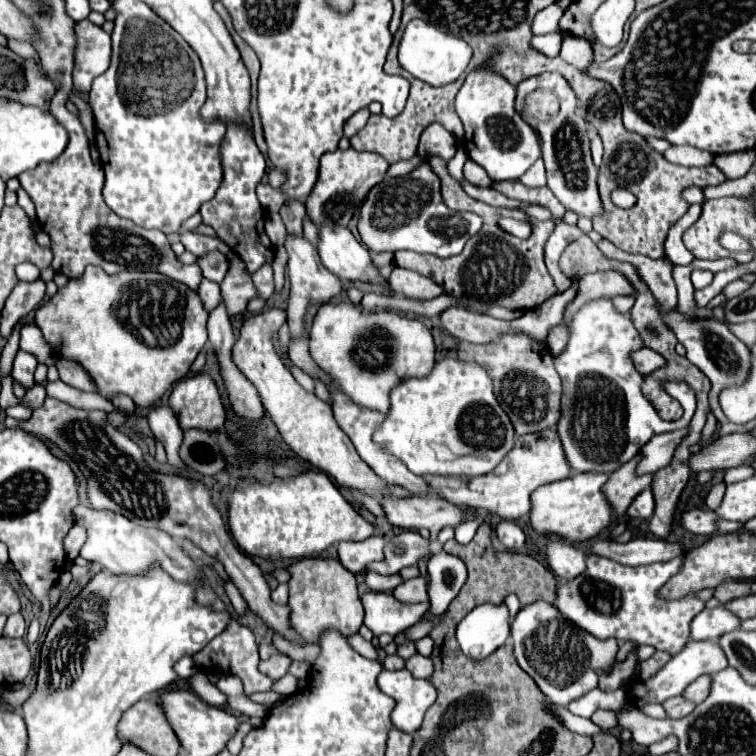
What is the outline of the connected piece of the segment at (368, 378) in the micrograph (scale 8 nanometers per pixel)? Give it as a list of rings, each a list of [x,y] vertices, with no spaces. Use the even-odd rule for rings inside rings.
[[[326,302],[314,316],[310,330],[310,356],[332,378],[338,392],[348,396],[354,404],[388,412],[388,392],[406,378],[426,376],[434,366],[434,340],[430,330],[420,320],[410,320],[392,310],[368,312],[352,302]]]

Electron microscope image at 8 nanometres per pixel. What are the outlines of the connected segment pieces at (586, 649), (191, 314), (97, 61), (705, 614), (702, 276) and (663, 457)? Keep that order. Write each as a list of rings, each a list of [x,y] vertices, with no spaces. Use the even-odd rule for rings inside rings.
[[[542,600],[524,606],[516,614],[510,638],[514,658],[520,668],[528,672],[548,700],[558,706],[568,706],[572,700],[576,700],[576,696],[596,688],[596,668],[610,670],[618,652],[616,640],[596,640],[594,636],[588,636],[588,632],[576,628],[576,624],[568,624],[568,620],[564,620],[564,616],[560,616],[552,604]]]
[[[88,266],[88,268],[84,270],[82,278],[70,280],[70,282],[66,284],[66,288],[58,290],[56,296],[52,296],[52,298],[50,298],[46,304],[42,304],[42,306],[38,308],[38,312],[36,312],[38,328],[42,330],[46,342],[56,350],[56,354],[60,354],[60,356],[64,356],[64,358],[70,358],[70,360],[74,360],[74,362],[78,362],[78,364],[82,364],[84,370],[86,370],[86,372],[92,376],[92,380],[96,382],[100,394],[102,394],[104,398],[110,398],[110,396],[114,396],[114,394],[128,394],[128,396],[136,402],[138,408],[150,408],[152,404],[156,404],[156,402],[160,400],[160,396],[162,396],[168,388],[172,388],[174,382],[178,382],[180,378],[184,378],[184,376],[190,372],[190,366],[192,366],[196,354],[202,350],[202,346],[204,346],[206,340],[208,340],[206,320],[208,320],[208,310],[204,308],[198,292],[192,290],[190,286],[182,284],[182,282],[176,282],[176,280],[172,280],[172,278],[160,274],[160,272],[118,272],[118,274],[108,276],[102,268],[96,268],[96,266]]]
[[[90,20],[76,22],[76,34],[80,48],[76,48],[76,68],[74,68],[74,90],[86,94],[92,80],[104,74],[112,58],[112,40],[100,26]]]
[[[704,608],[690,624],[690,638],[692,640],[718,640],[724,632],[738,628],[740,620],[732,616],[726,608]]]
[[[692,270],[692,284],[694,284],[694,288],[704,288],[704,286],[708,286],[710,282],[712,282],[712,272],[708,272],[708,270]]]
[[[680,428],[674,432],[664,432],[660,436],[654,436],[644,448],[642,448],[642,462],[638,464],[638,474],[646,472],[658,472],[660,468],[670,464],[670,456],[674,454],[674,448],[688,436],[688,428]]]

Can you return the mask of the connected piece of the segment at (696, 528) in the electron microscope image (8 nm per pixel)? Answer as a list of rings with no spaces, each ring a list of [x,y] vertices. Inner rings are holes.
[[[690,510],[682,516],[682,524],[686,530],[694,532],[694,534],[704,534],[704,536],[712,536],[714,532],[718,532],[718,520],[720,516],[712,510]]]

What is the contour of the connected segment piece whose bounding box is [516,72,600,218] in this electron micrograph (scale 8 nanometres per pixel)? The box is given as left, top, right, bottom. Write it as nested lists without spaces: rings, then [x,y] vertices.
[[[544,72],[540,76],[522,80],[518,84],[516,110],[524,114],[524,120],[540,136],[548,188],[554,192],[554,196],[566,206],[566,210],[574,210],[578,216],[592,218],[600,214],[600,196],[596,188],[598,170],[590,156],[590,126],[584,116],[578,114],[578,98],[568,80],[556,72]]]

